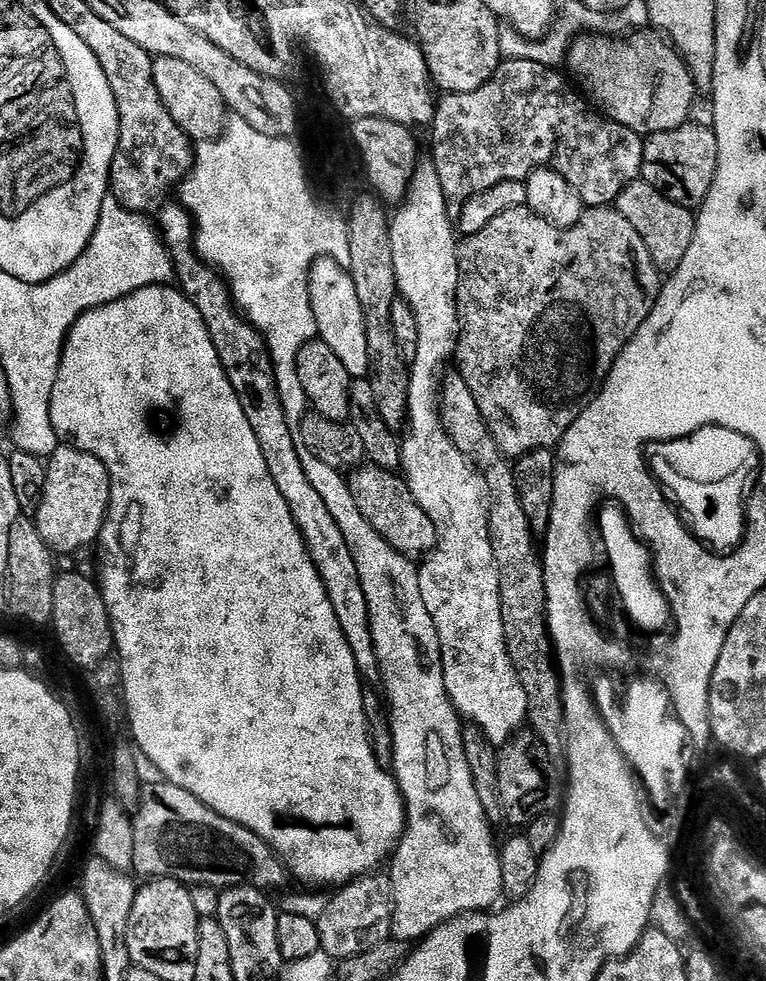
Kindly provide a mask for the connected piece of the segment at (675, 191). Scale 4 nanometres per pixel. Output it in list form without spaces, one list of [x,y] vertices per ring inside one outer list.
[[[685,126],[682,128],[675,128],[669,132],[656,132],[654,135],[647,137],[647,139],[643,141],[643,160],[641,162],[639,179],[643,182],[645,180],[654,191],[661,192],[661,194],[669,200],[669,202],[667,201],[669,205],[677,204],[680,208],[692,208],[691,210],[696,210],[699,209],[704,199],[708,196],[708,191],[712,185],[712,179],[716,177],[716,137],[707,127],[704,127],[705,129],[692,127],[693,126]]]

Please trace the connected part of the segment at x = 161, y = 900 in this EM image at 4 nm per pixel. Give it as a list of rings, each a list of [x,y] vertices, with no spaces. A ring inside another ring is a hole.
[[[152,878],[148,884],[137,887],[133,908],[126,912],[128,922],[128,956],[131,963],[137,960],[152,960],[152,964],[188,964],[184,956],[188,956],[188,940],[192,940],[193,925],[188,921],[194,908],[192,896],[187,887],[180,885],[176,880],[167,878]]]

